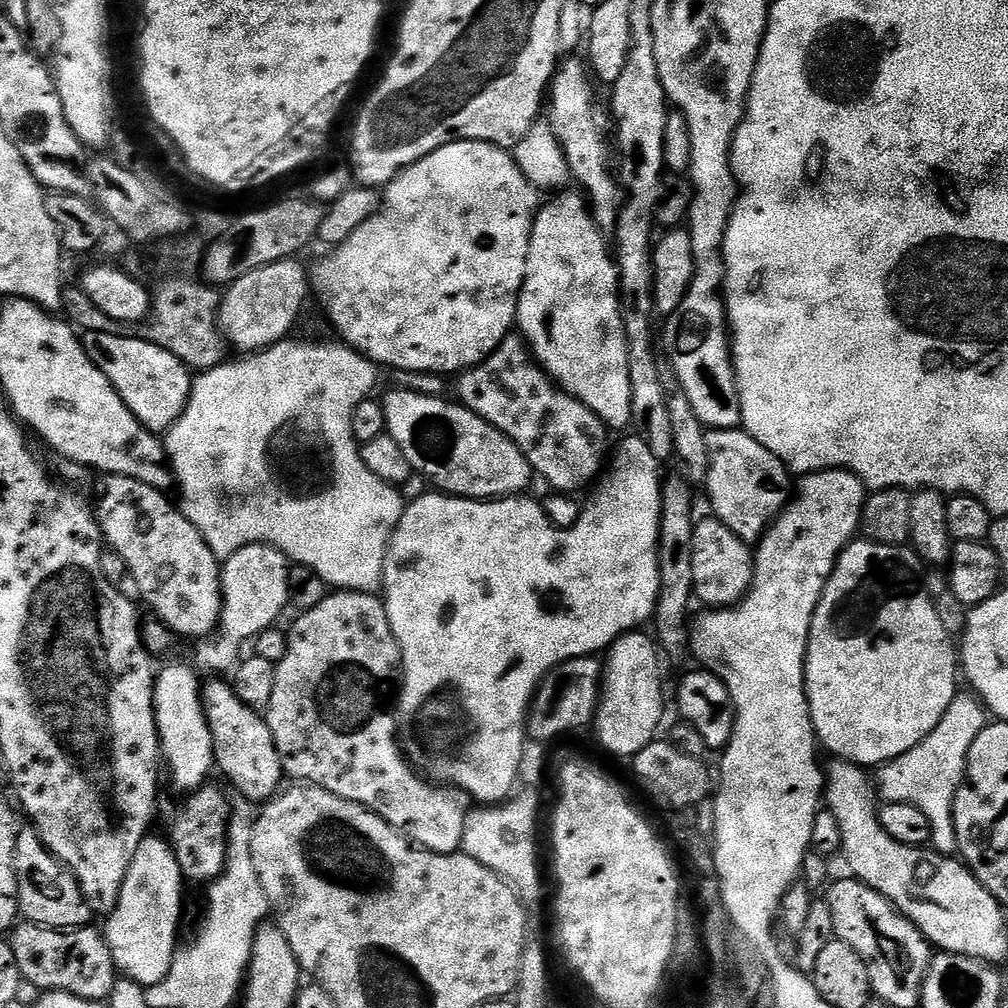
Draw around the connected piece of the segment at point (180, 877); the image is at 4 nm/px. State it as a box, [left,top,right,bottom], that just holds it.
[102,834,186,988]

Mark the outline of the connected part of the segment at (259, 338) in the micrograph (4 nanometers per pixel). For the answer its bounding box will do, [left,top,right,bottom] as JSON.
[220,258,310,353]

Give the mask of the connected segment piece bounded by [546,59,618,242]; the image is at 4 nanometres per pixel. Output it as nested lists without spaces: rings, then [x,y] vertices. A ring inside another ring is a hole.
[[[565,59],[557,67],[556,75],[552,77],[552,86],[546,97],[546,120],[556,136],[556,141],[560,143],[562,150],[566,154],[566,162],[572,171],[572,180],[584,187],[582,192],[590,205],[592,221],[598,226],[602,238],[612,242],[616,239],[618,184],[614,179],[613,169],[612,172],[608,169],[608,140],[604,137],[604,124],[600,121],[600,108],[596,105],[596,92],[592,89],[594,80],[583,59],[580,59],[581,61],[567,60]]]

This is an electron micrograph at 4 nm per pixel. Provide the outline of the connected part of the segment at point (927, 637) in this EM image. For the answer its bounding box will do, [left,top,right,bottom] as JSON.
[804,538,958,770]

